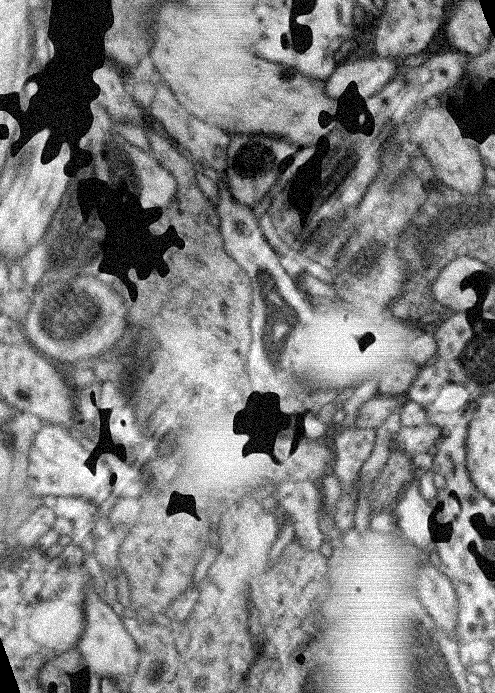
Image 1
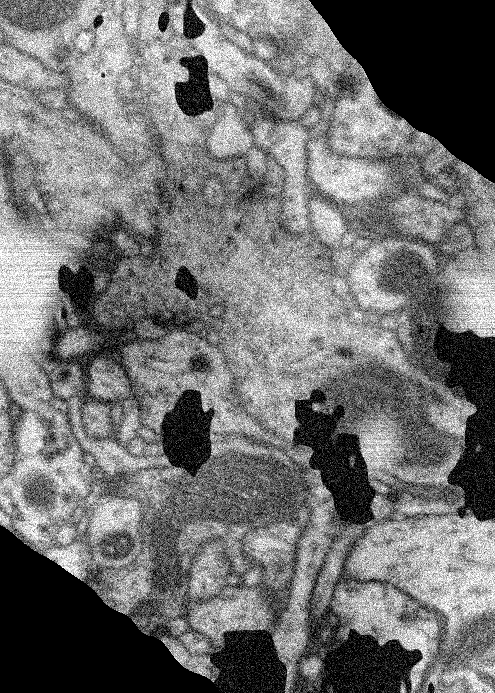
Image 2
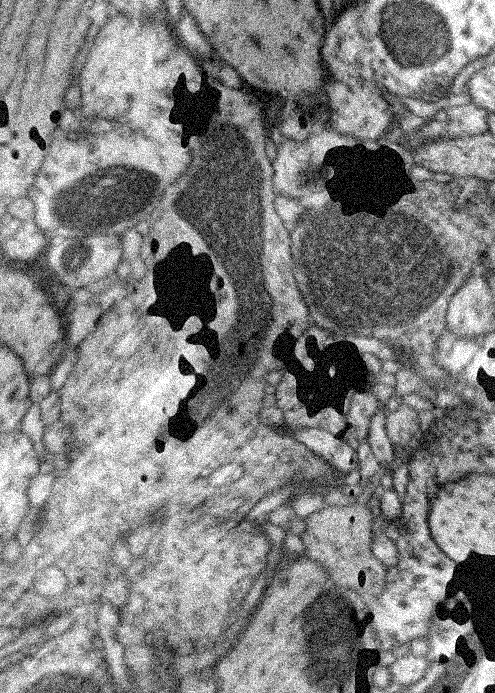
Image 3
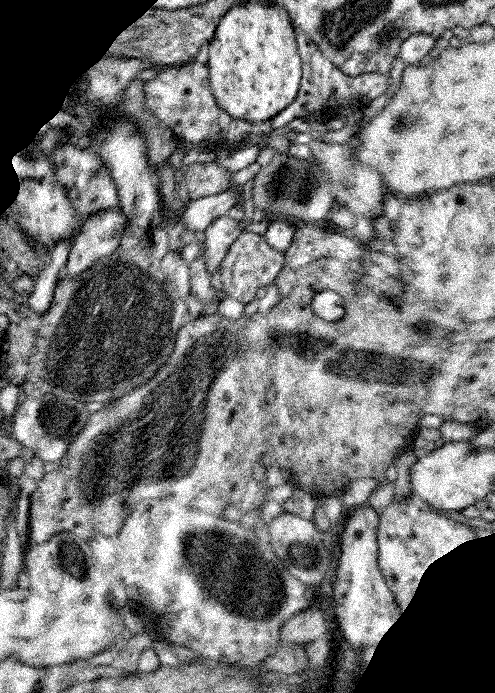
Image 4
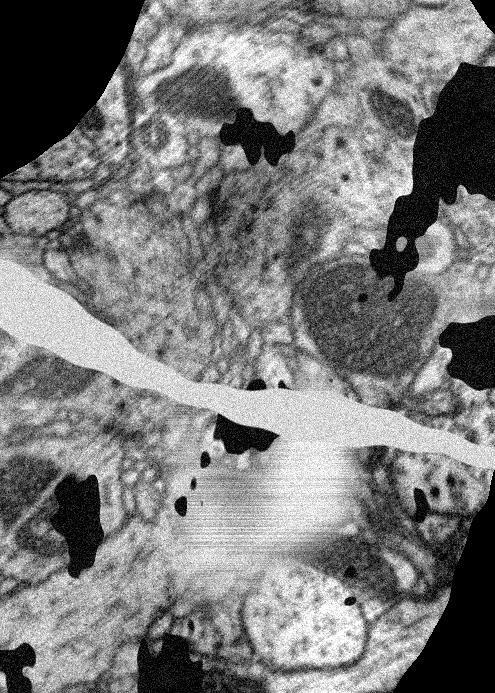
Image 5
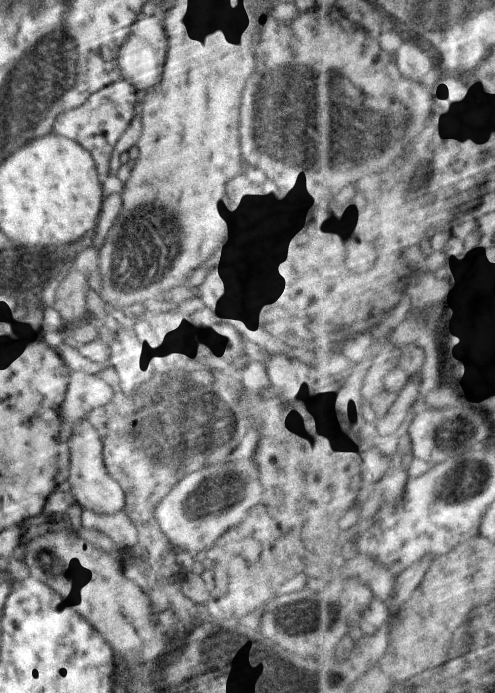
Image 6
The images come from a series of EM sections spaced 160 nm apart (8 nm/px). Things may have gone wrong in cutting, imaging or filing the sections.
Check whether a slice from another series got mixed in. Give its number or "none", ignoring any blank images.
none

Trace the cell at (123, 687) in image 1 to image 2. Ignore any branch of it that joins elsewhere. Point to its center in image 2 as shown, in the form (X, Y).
(289, 97)

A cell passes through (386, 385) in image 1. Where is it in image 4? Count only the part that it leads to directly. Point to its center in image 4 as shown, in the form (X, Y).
(205, 179)

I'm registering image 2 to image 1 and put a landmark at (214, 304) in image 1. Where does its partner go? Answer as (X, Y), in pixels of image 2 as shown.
(283, 369)

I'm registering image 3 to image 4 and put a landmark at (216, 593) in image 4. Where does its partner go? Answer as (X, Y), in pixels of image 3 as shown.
(82, 181)

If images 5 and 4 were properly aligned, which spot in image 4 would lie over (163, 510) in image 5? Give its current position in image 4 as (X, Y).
(345, 205)

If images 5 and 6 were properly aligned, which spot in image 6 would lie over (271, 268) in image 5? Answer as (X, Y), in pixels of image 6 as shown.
(261, 411)

